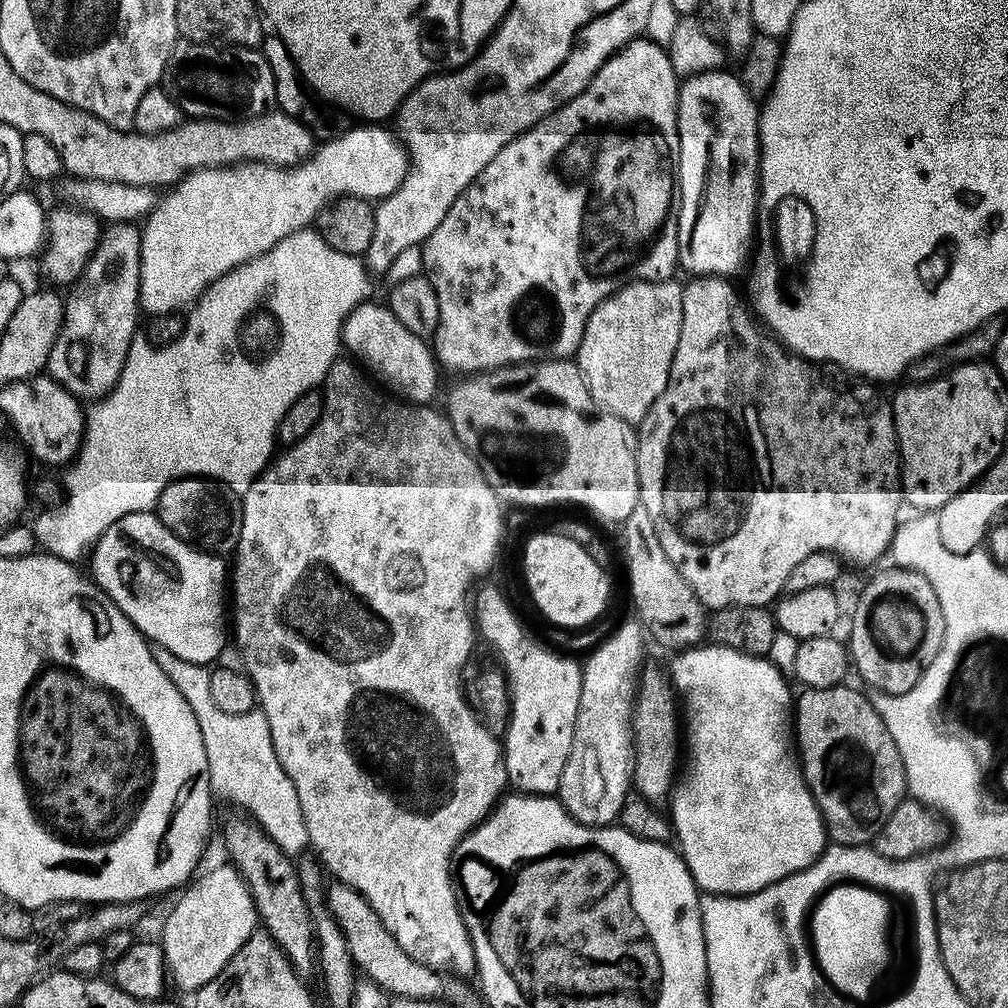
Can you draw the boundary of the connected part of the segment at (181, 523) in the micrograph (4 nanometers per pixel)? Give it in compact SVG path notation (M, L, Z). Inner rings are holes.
M198 476L171 480L162 490L154 509L156 516L182 542L199 552L221 558L235 553L242 526L241 501L237 493L220 483Z

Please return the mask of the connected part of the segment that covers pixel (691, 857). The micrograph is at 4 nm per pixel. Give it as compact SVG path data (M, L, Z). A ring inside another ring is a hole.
M708 642L695 648L685 648L677 651L673 656L676 657L672 660L672 668L670 667L670 679L682 701L682 720L686 725L688 769L685 772L683 769L678 783L671 793L672 812L670 811L670 819L678 844L680 840L678 851L684 863L688 865L688 873L695 880L697 889L717 896L748 896L751 892L761 892L763 888L768 888L774 882L792 876L795 872L806 870L824 853L826 833L822 814L818 810L812 791L808 789L808 783L804 780L801 757L794 747L794 720L790 715L794 708L794 692L792 696L783 674L771 664L771 659L747 656L736 652L733 648L722 648L715 642Z

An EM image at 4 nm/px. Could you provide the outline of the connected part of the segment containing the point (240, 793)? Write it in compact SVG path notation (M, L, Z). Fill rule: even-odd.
M152 644L151 653L154 660L178 686L178 694L186 698L190 710L194 710L194 718L198 718L198 730L202 730L202 742L206 746L206 762L208 763L208 783L211 784L213 793L224 800L229 800L232 804L237 804L240 808L245 808L247 815L255 820L264 833L286 853L293 858L299 857L309 847L308 831L302 818L302 806L298 806L298 790L294 790L294 782L286 778L286 770L278 762L278 754L274 750L274 742L270 734L270 726L266 722L264 713L253 710L246 714L225 714L218 710L214 698L210 695L210 671L203 664L187 664L182 658L178 658L165 647Z

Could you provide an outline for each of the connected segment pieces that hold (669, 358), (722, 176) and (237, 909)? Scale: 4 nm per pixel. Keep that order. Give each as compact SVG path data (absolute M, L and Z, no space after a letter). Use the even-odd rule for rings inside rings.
M675 279L638 280L623 285L590 314L586 330L582 334L580 349L574 360L580 365L586 386L599 404L610 414L622 418L633 426L639 425L652 403L662 394L670 374L670 362L674 362L674 350L678 346L678 334L682 330L683 287Z
M717 70L715 72L699 72L697 76L687 77L680 84L680 101L676 107L676 121L678 122L678 130L680 131L680 153L676 159L676 181L680 184L680 209L678 210L678 264L681 269L684 268L688 271L689 277L694 276L721 276L723 278L733 278L740 271L745 271L746 265L750 260L750 253L754 248L754 233L758 228L758 201L760 198L760 108L758 107L757 101L748 93L746 86L740 80L739 75L733 74L732 76L728 73L728 70Z
M231 866L225 868L212 868L205 876L197 875L179 893L176 905L168 912L168 917L164 920L164 933L158 937L158 943L164 949L164 962L167 975L187 994L195 994L199 988L206 986L210 978L214 978L238 954L238 950L250 938L252 932L257 931L258 917L256 907L252 901L252 895L244 879L239 872Z

